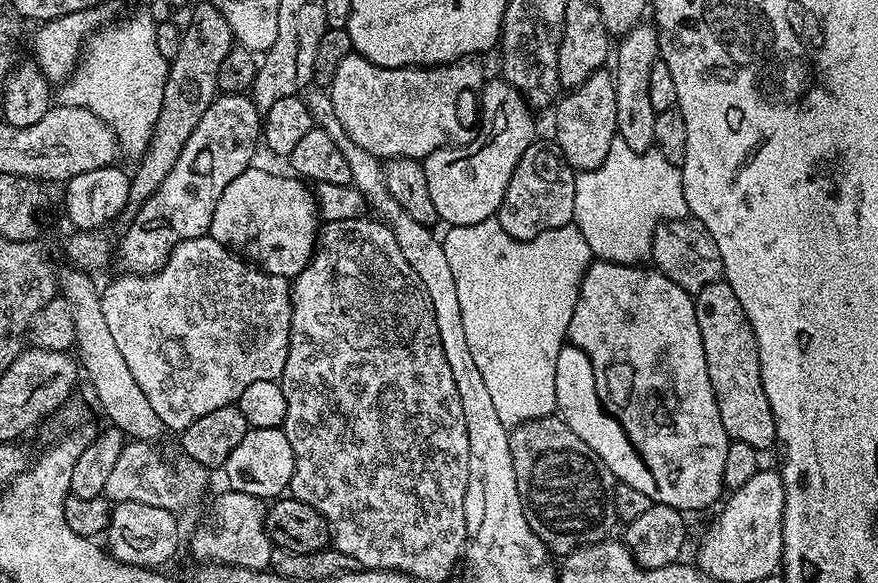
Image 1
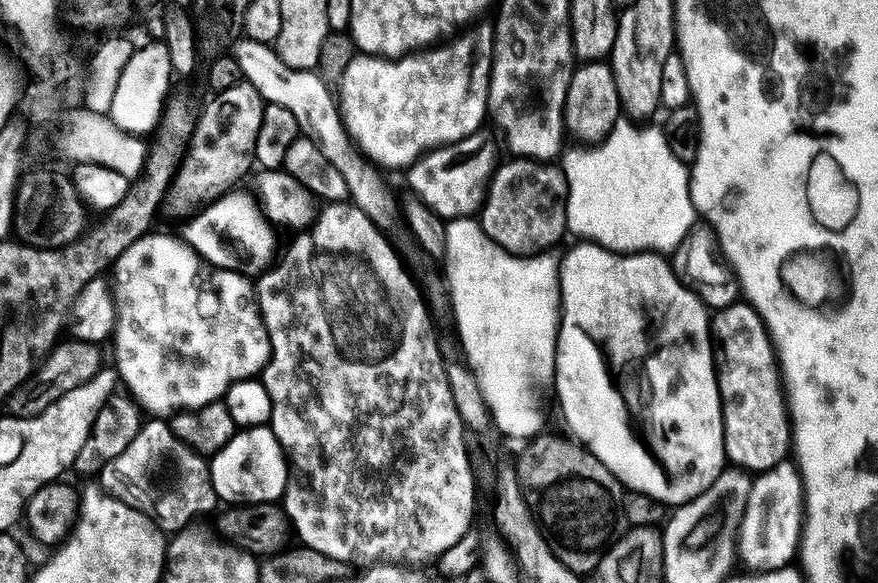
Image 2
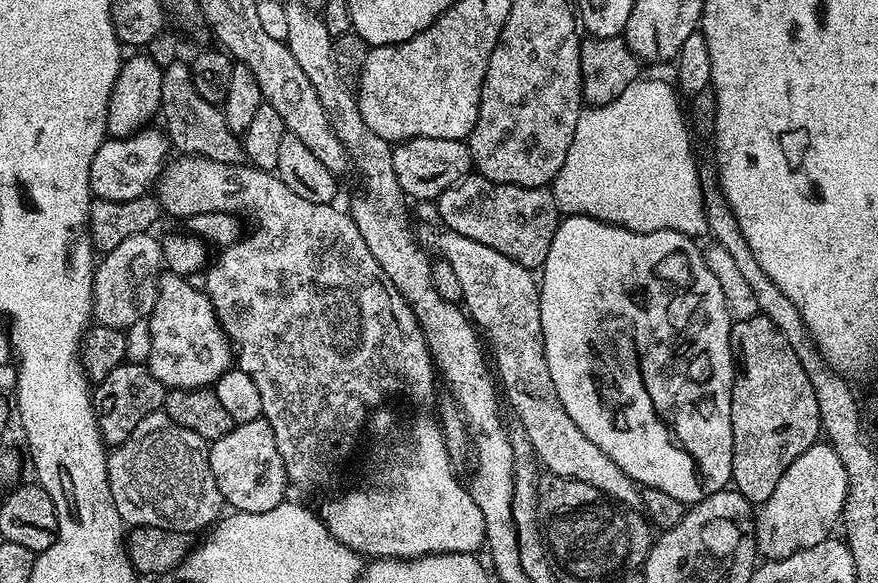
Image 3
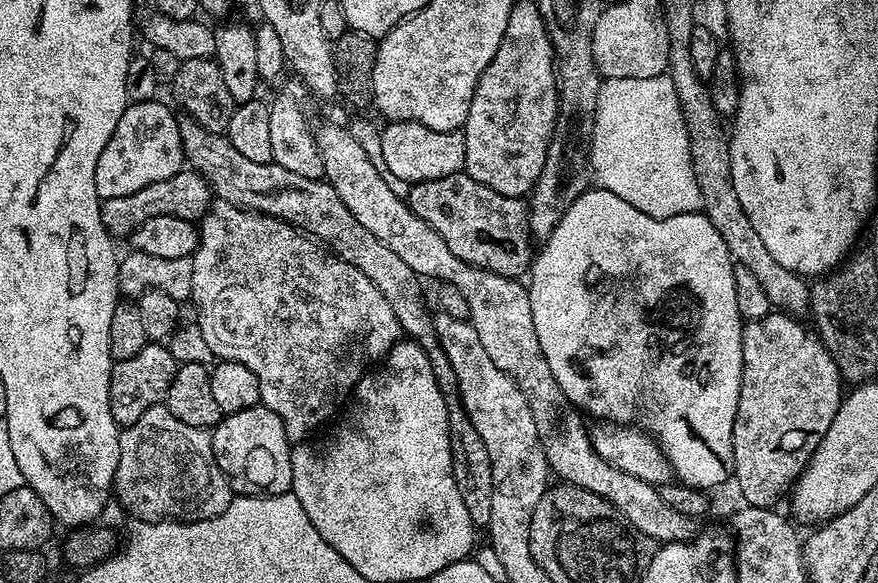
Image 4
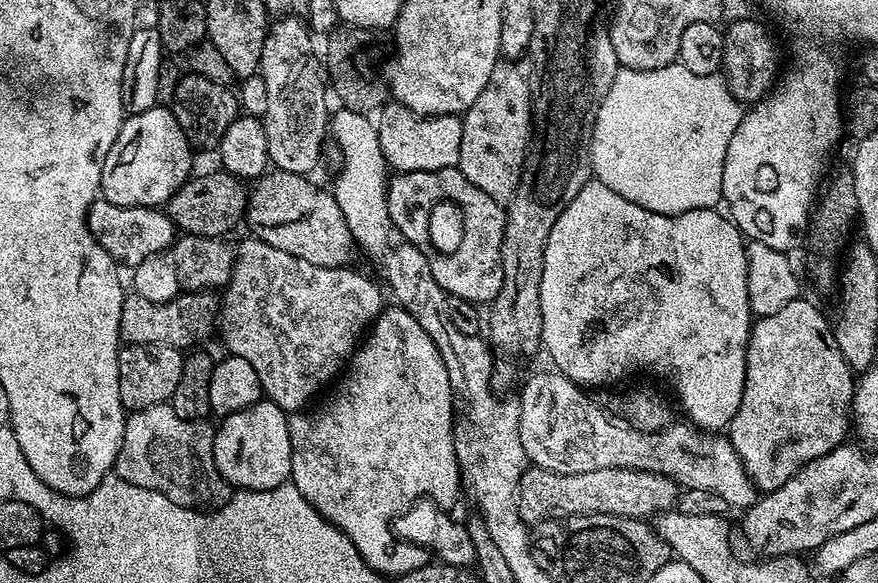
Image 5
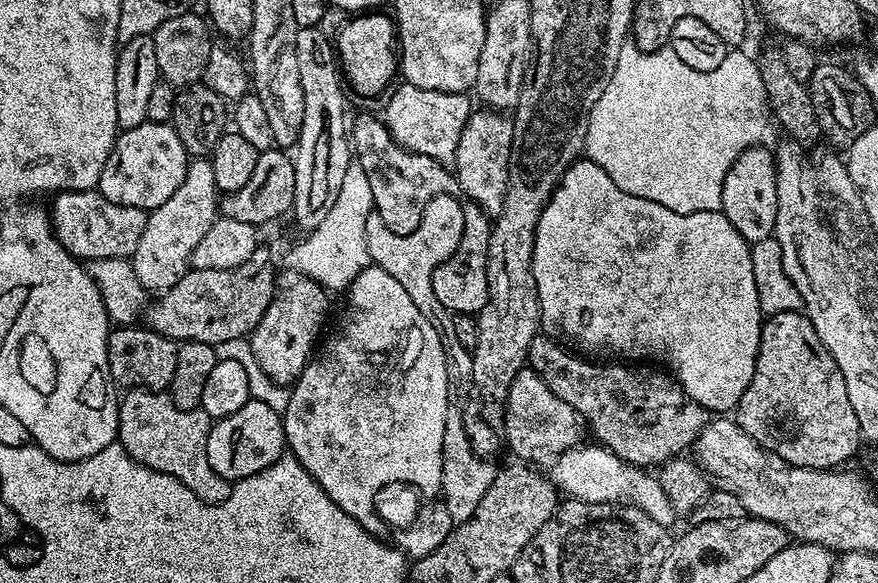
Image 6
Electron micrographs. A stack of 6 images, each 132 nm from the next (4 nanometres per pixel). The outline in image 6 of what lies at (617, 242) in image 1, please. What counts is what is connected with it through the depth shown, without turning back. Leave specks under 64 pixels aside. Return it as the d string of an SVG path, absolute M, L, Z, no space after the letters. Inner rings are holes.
M625 43L624 49L618 54L618 66L612 68L610 86L606 86L606 90L602 90L602 98L598 98L598 102L593 106L590 114L588 133L584 143L587 159L602 166L602 170L606 170L606 174L610 174L610 178L614 178L614 182L623 192L629 192L638 198L650 198L650 202L658 202L662 206L669 207L670 210L683 213L721 211L726 200L726 181L730 166L734 166L734 162L747 148L755 148L761 143L760 139L763 138L764 131L768 128L768 120L770 122L768 94L766 86L762 82L759 63L753 57L751 60L746 53L740 51L744 50L729 51L728 56L722 58L722 66L709 72L699 72L686 66L686 62L682 62L682 58L678 58L678 54L674 54L671 47L645 50L635 43Z

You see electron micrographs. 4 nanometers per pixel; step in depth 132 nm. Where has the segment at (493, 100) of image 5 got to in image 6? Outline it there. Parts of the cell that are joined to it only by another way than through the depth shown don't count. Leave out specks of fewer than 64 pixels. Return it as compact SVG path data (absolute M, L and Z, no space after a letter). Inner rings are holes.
M476 110L468 117L458 140L454 175L460 191L489 217L499 216L508 185L508 163L512 157L513 117L500 110Z

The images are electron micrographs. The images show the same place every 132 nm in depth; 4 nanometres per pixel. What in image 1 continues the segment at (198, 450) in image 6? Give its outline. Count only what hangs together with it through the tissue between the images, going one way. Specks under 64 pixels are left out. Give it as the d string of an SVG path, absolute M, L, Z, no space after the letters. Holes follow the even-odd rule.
M128 442L125 443L122 454L118 454L118 462L114 462L114 470L110 470L110 476L106 478L104 496L109 501L116 504L134 502L135 504L145 504L146 506L158 506L162 510L183 513L183 508L188 508L204 492L204 487L208 484L209 469L203 468L198 462L187 458L180 458L176 465L164 460L156 446L148 442Z

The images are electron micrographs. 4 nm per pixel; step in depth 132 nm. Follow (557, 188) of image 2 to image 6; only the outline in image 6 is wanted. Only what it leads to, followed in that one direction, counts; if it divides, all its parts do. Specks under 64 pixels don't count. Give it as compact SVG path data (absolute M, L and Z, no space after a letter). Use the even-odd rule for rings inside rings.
M364 116L350 128L351 147L355 159L366 170L370 182L373 209L394 234L410 234L422 222L422 214L436 196L461 195L460 183L445 165L417 152L408 152L388 133L383 119ZM465 199L463 205L464 233L456 253L448 260L440 263L434 270L434 294L438 294L438 302L442 302L442 306L446 306L448 311L453 314L458 312L479 314L482 306L486 306L488 301L488 247L490 246L492 224L488 213L483 212L473 200Z

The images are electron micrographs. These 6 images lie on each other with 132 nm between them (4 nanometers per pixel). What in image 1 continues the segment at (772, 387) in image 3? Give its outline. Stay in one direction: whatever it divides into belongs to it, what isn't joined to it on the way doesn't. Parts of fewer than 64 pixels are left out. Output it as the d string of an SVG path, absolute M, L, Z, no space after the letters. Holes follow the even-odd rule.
M719 279L695 293L694 299L698 330L702 334L702 350L706 354L706 370L729 441L746 442L746 446L754 446L757 450L773 447L776 444L774 414L762 386L754 330L742 310L742 302L738 302L738 294L730 290L727 282Z

